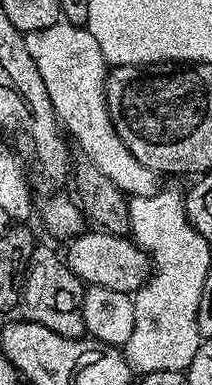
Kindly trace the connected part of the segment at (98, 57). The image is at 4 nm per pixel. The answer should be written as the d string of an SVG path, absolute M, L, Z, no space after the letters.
M58 22L55 26L44 30L24 33L24 38L27 54L31 54L35 67L43 78L43 86L47 86L47 98L51 98L51 106L55 110L60 127L68 133L71 140L73 135L72 143L74 145L77 143L81 147L80 155L95 162L95 166L99 166L99 170L103 170L103 174L107 174L107 178L111 178L111 182L115 182L115 186L119 186L119 190L130 197L146 196L158 191L158 173L141 164L139 158L131 154L131 150L123 144L123 138L119 138L113 120L109 116L109 103L105 97L107 65L103 58L103 50L99 50L99 42L95 42L88 27Z

